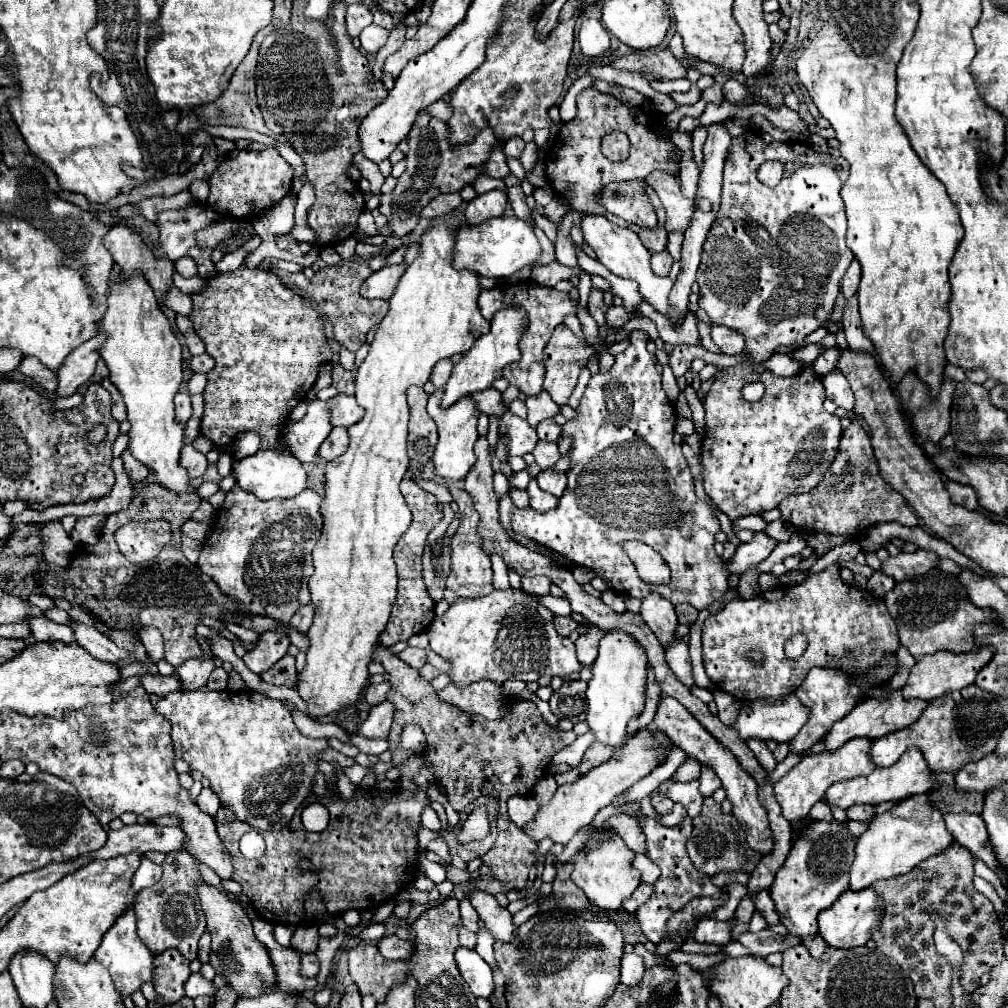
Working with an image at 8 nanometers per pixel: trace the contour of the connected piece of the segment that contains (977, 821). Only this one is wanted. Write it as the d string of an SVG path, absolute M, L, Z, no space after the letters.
M945 812L943 818L947 824L947 830L953 834L953 840L957 844L965 846L973 856L981 858L1001 878L1003 870L999 868L995 854L989 846L989 836L987 836L983 818L979 814L971 814L971 812Z

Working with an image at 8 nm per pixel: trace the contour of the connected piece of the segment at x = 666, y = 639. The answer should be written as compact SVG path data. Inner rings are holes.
M651 592L647 598L643 598L641 606L641 618L647 622L647 626L653 630L653 634L659 638L659 642L665 646L669 644L675 636L675 626L677 626L677 616L675 616L675 606L661 598L661 594Z

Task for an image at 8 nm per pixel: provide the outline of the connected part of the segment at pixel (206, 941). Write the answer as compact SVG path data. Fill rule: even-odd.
M206 931L201 936L198 947L198 957L202 964L206 964L209 962L210 951L211 951L211 936Z

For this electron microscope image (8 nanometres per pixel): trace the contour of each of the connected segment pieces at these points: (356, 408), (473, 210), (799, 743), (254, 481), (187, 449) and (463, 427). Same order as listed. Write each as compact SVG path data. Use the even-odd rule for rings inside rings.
M337 394L335 398L327 400L329 410L331 410L331 424L333 426L343 426L349 428L353 424L357 424L365 410L357 404L355 396L347 396L347 394Z
M491 190L487 194L481 194L481 196L477 196L475 200L471 200L467 204L467 210L465 210L467 224L477 226L477 224L481 224L489 218L503 216L505 206L507 206L507 194L505 192Z
M813 668L803 680L803 684L795 690L795 696L801 700L801 704L805 704L805 708L809 708L809 720L805 722L801 732L789 742L791 752L805 752L813 748L831 730L833 722L841 720L861 700L859 688L855 684L849 684L843 672L837 672L837 670L833 672L829 668Z
M261 450L253 456L243 458L241 462L235 464L233 474L237 478L237 484L247 490L253 492L257 498L261 500L273 500L273 498L293 498L299 492L303 492L307 488L307 472L303 470L301 462L289 454L289 452L271 452L271 450Z
M185 444L185 446L183 446L179 464L181 464L183 468L187 468L187 472L189 472L191 478L203 476L205 470L207 470L207 458L205 458L205 454L201 454L199 450L195 450L193 444Z
M441 388L435 390L431 396L429 396L429 404L427 404L427 412L429 416L435 420L437 428L439 428L439 442L435 446L435 452L433 452L433 470L439 478L443 480L465 480L469 468L477 462L477 456L473 452L473 444L477 442L479 434L477 434L477 418L479 418L479 410L475 406L475 402L465 396L465 400L459 400L457 404L449 406L449 408L439 408L439 402L441 402Z

